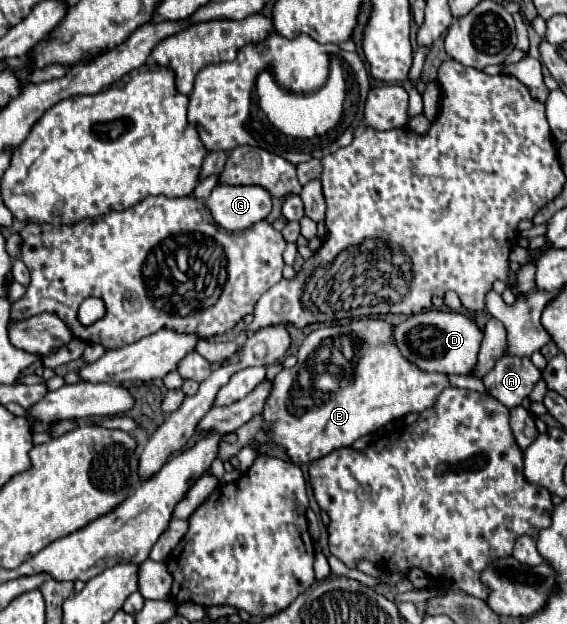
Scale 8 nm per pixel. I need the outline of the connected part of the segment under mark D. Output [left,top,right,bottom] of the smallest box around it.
[394,309,482,375]

